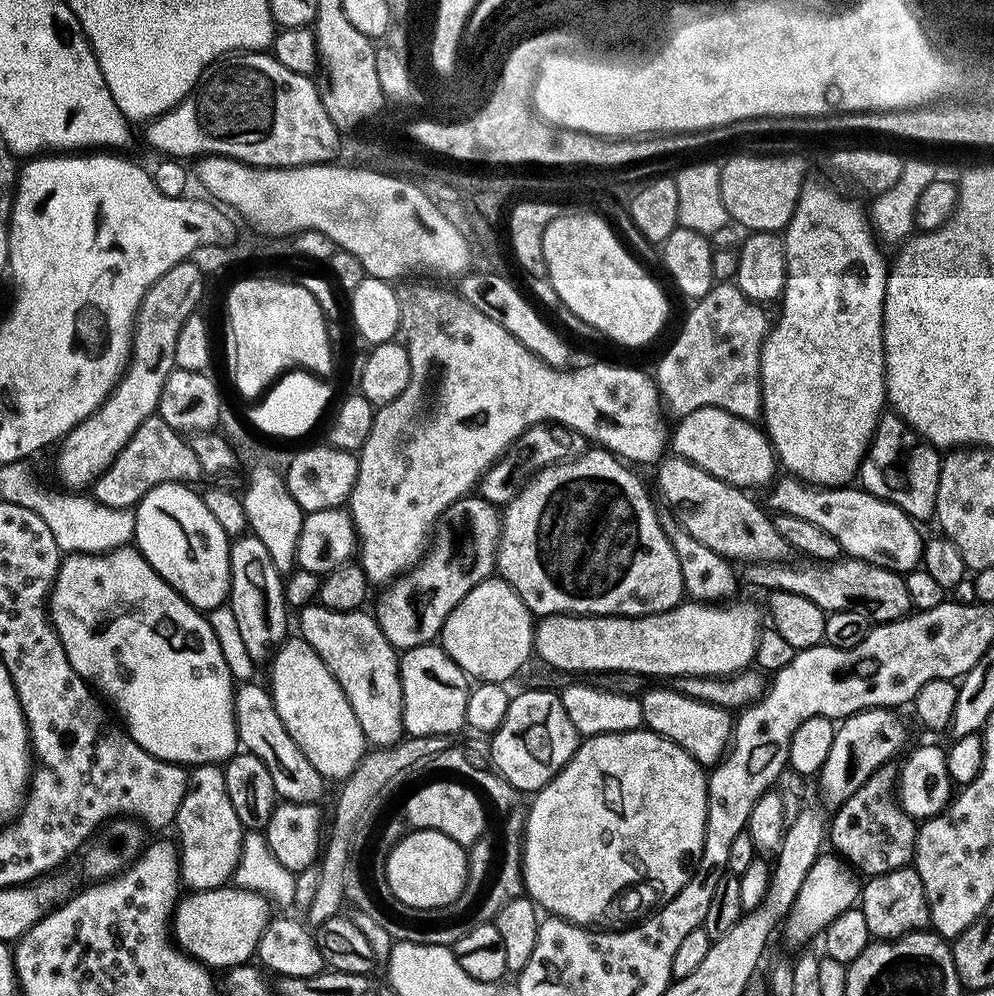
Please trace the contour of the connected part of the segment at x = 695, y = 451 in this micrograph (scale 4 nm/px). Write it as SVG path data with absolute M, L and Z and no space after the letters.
M699 408L679 417L677 424L680 425L676 432L674 428L670 436L673 453L736 488L753 490L752 488L760 488L763 484L768 486L773 483L778 472L776 454L767 435L755 423L738 418L726 410Z

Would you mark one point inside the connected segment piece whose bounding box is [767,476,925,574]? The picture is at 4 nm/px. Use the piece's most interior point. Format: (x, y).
(868, 528)

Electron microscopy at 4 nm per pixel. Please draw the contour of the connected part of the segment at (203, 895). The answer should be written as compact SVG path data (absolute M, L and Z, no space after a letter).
M225 886L215 888L214 890L206 890L205 892L192 892L185 895L183 899L177 903L175 913L172 918L171 933L182 951L188 956L193 956L201 964L209 969L227 970L237 968L240 964L249 963L257 955L260 939L266 930L270 913L268 913L268 900L264 896L259 896L256 892L251 892L251 887L236 886L240 888L232 888L233 886Z

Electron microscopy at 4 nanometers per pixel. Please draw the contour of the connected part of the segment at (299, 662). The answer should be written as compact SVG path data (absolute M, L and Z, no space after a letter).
M289 638L276 649L271 657L272 701L282 718L282 726L294 738L294 742L310 758L314 770L324 776L325 781L342 782L358 766L366 751L366 741L350 702L338 686L334 674L318 658L318 654L302 638Z

